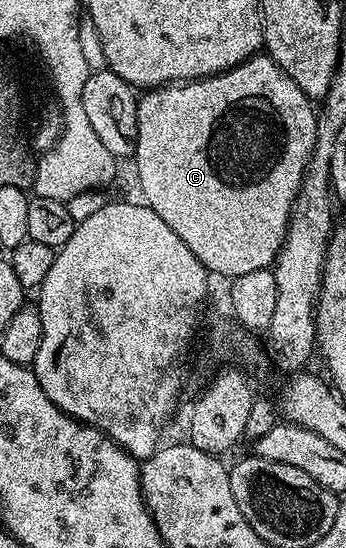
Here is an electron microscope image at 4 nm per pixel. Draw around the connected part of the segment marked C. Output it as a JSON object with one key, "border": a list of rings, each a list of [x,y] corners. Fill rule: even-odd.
{"border":[[[265,54],[245,60],[240,66],[232,70],[222,72],[219,76],[209,76],[206,80],[192,80],[183,82],[177,86],[167,86],[147,91],[138,101],[138,184],[142,187],[141,199],[146,207],[151,208],[160,218],[164,218],[165,224],[173,230],[176,238],[196,254],[196,258],[206,267],[207,273],[225,278],[233,278],[240,274],[248,274],[252,270],[264,270],[270,268],[278,259],[278,253],[285,242],[286,232],[290,228],[291,215],[295,210],[298,192],[301,189],[302,179],[305,176],[306,167],[313,156],[313,150],[319,143],[318,126],[319,113],[314,112],[315,105],[310,97],[276,66],[276,62]]]}

